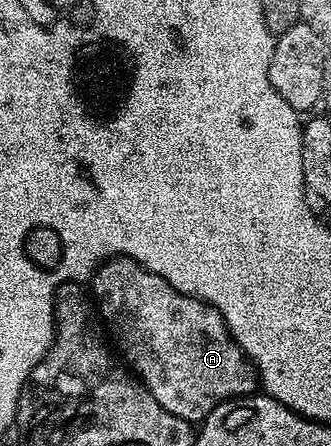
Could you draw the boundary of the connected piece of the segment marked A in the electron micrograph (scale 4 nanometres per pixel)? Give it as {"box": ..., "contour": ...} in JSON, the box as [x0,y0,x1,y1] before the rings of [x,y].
{"box":[90,257,258,423],"contour":[[[114,257],[110,261],[105,261],[90,278],[90,293],[94,298],[96,308],[99,310],[103,323],[110,334],[111,340],[114,342],[115,348],[118,350],[119,356],[130,366],[132,373],[139,378],[141,384],[150,391],[150,395],[154,397],[170,414],[176,415],[179,419],[188,420],[191,423],[199,423],[203,421],[206,415],[210,415],[210,411],[214,411],[214,407],[218,407],[218,403],[228,401],[232,397],[247,397],[249,393],[255,393],[258,389],[258,370],[247,357],[244,356],[244,350],[237,345],[236,340],[228,333],[228,323],[224,316],[215,309],[213,305],[206,301],[200,301],[197,297],[187,297],[185,293],[179,293],[171,283],[166,279],[162,279],[156,273],[152,273],[146,266],[131,261],[129,257]]]}

